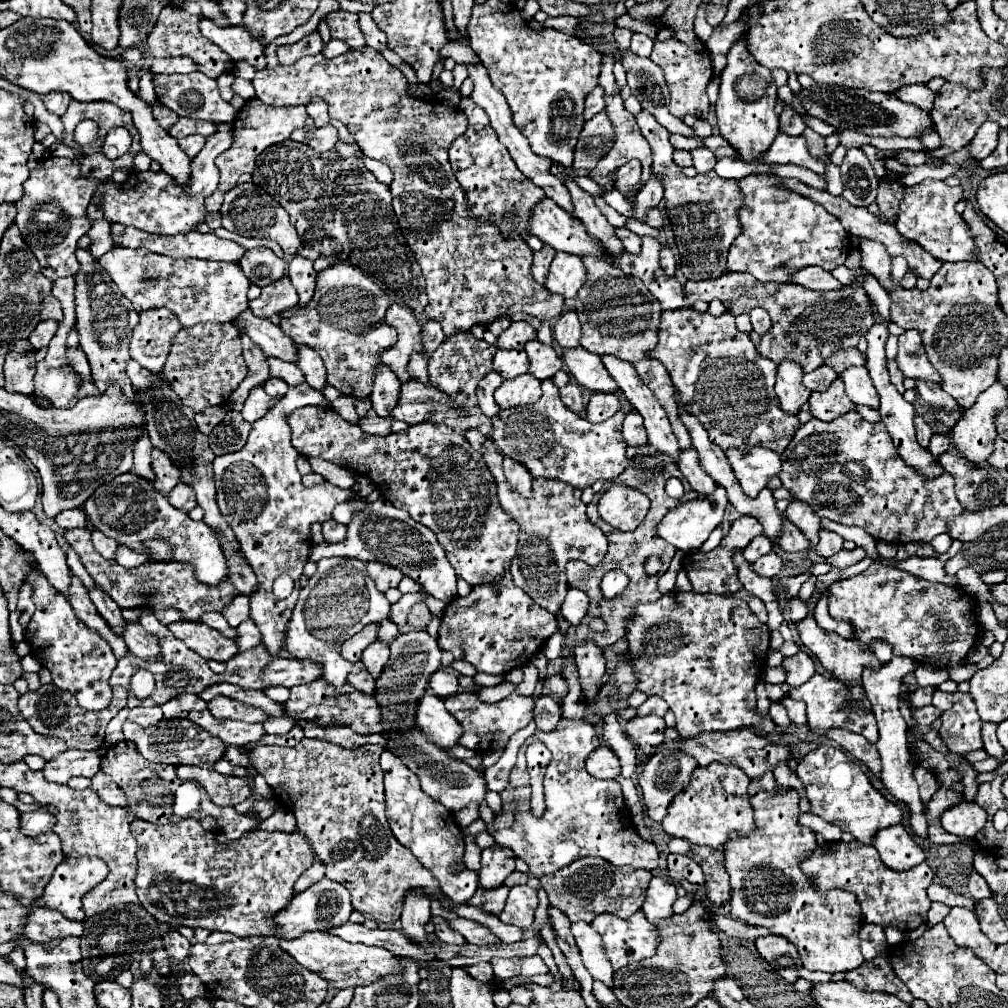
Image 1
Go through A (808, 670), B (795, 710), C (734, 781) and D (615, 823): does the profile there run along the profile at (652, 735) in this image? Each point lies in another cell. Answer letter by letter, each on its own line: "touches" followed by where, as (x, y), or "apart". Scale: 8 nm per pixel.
A: apart
B: apart
C: apart
D: apart

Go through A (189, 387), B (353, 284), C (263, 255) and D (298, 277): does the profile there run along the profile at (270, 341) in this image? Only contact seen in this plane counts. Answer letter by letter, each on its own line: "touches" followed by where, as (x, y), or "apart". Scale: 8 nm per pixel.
A: touches (236, 327)
B: touches (287, 334)
C: apart
D: apart

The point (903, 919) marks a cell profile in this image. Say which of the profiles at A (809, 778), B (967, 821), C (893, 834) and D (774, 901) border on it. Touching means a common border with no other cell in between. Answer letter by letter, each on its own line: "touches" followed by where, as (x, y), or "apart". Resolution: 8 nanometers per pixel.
A: touches (862, 843)
B: apart
C: touches (890, 867)
D: touches (831, 888)

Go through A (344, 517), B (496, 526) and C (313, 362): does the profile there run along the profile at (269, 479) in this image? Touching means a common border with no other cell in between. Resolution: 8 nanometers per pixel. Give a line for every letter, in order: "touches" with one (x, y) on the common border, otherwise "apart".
A: touches (339, 504)
B: touches (290, 427)
C: touches (311, 386)

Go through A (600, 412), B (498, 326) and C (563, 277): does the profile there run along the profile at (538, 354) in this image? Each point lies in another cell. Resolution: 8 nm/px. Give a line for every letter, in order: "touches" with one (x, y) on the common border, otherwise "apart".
A: apart
B: apart
C: apart

